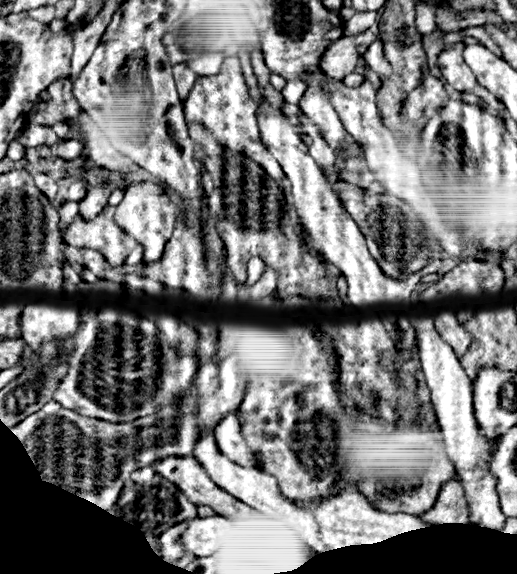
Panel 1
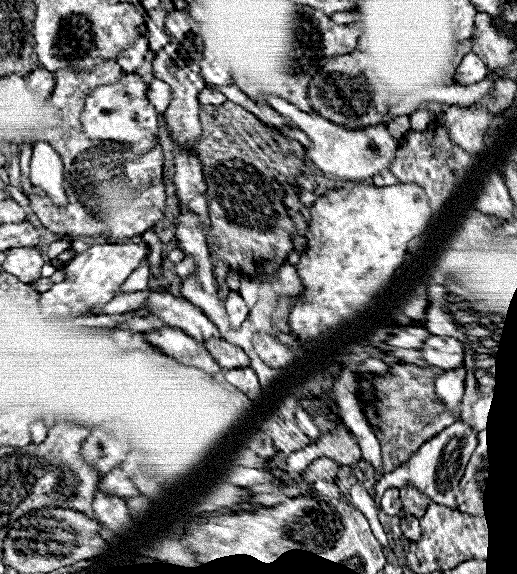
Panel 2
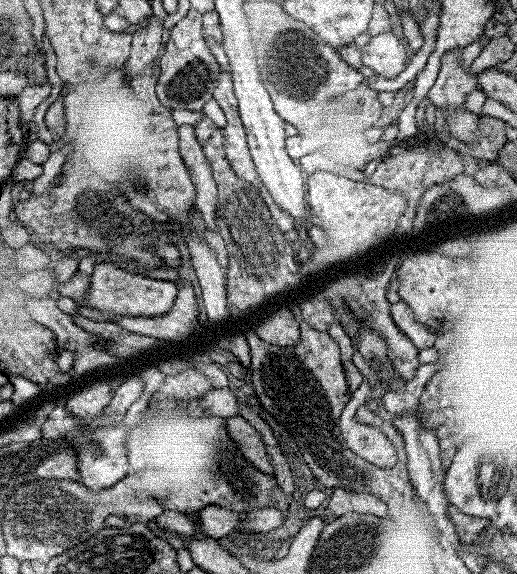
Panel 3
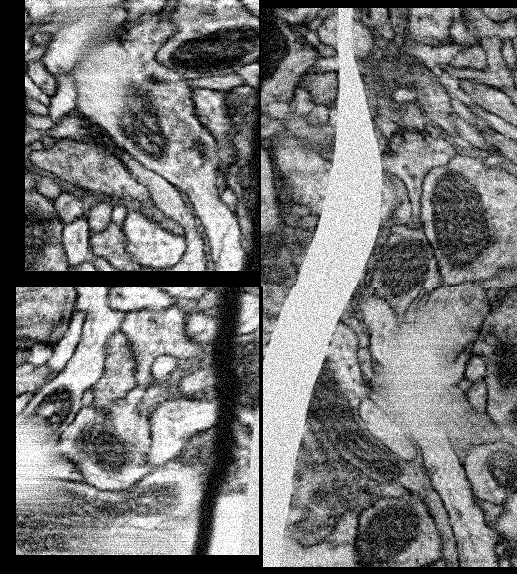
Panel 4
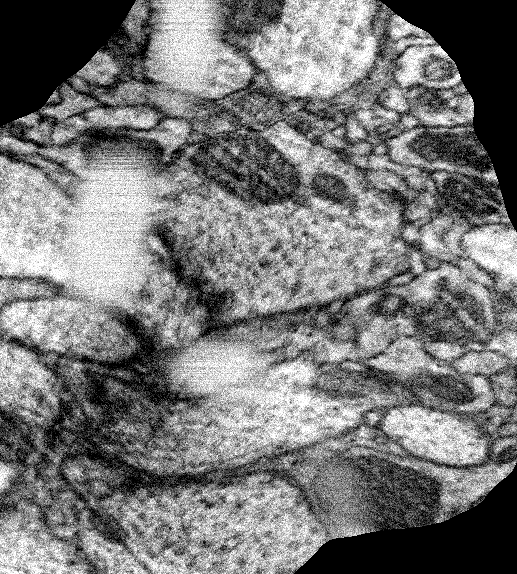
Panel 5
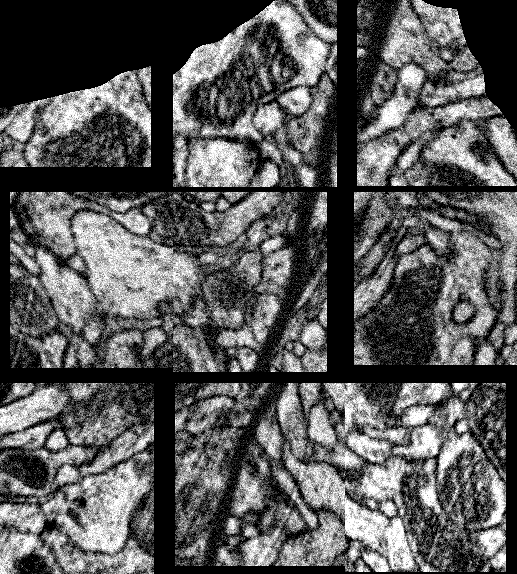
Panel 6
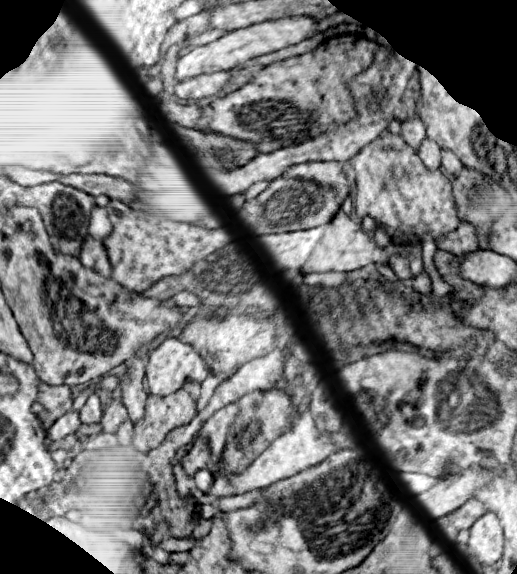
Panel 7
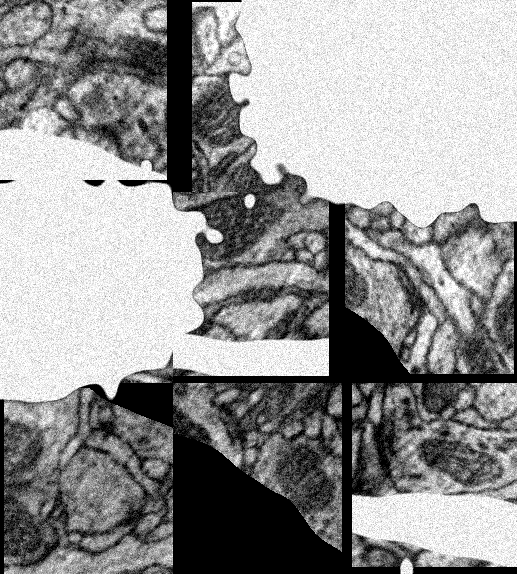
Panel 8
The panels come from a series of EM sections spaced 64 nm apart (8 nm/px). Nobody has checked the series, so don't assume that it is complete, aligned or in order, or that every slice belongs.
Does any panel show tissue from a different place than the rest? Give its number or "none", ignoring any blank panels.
5

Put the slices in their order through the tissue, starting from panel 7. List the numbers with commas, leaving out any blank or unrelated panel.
7, 1, 8, 4, 3, 6, 2

